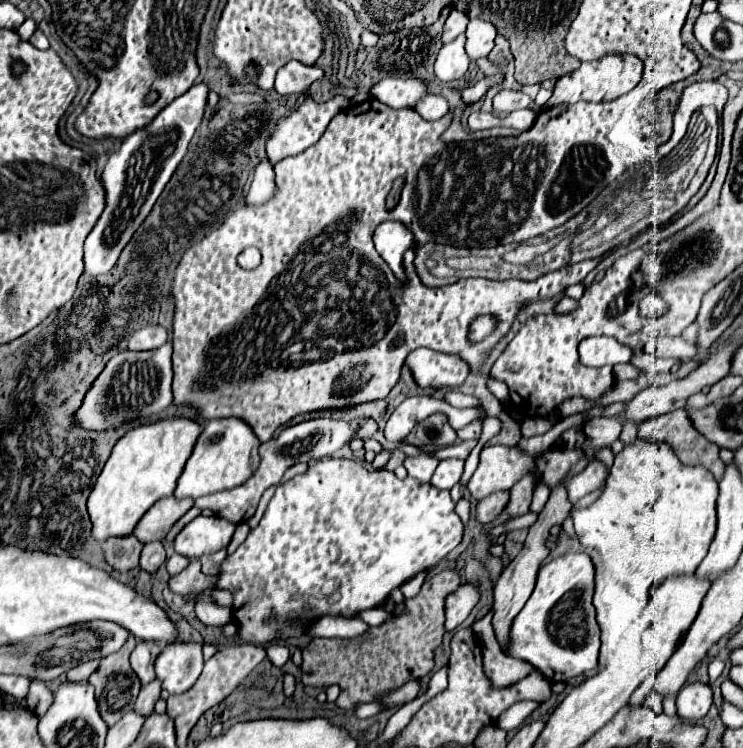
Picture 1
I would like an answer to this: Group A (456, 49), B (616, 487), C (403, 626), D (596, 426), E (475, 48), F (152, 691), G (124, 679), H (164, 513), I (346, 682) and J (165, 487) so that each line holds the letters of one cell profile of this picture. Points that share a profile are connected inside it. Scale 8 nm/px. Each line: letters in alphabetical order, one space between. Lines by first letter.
A
B
C I
D
E
F
G
H
J

